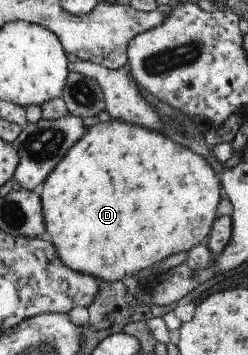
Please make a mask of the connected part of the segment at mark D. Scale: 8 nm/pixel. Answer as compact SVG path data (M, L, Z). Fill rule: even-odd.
M116 119L100 123L90 127L86 136L82 136L72 150L58 162L55 170L40 186L39 193L44 205L45 215L45 237L55 246L57 255L62 262L75 271L92 275L96 280L132 280L135 279L143 270L150 270L166 260L171 254L189 251L210 234L213 224L216 222L216 210L222 200L220 193L221 180L216 171L210 166L210 163L199 154L192 152L188 147L179 145L166 135L139 127L138 125L128 124Z

